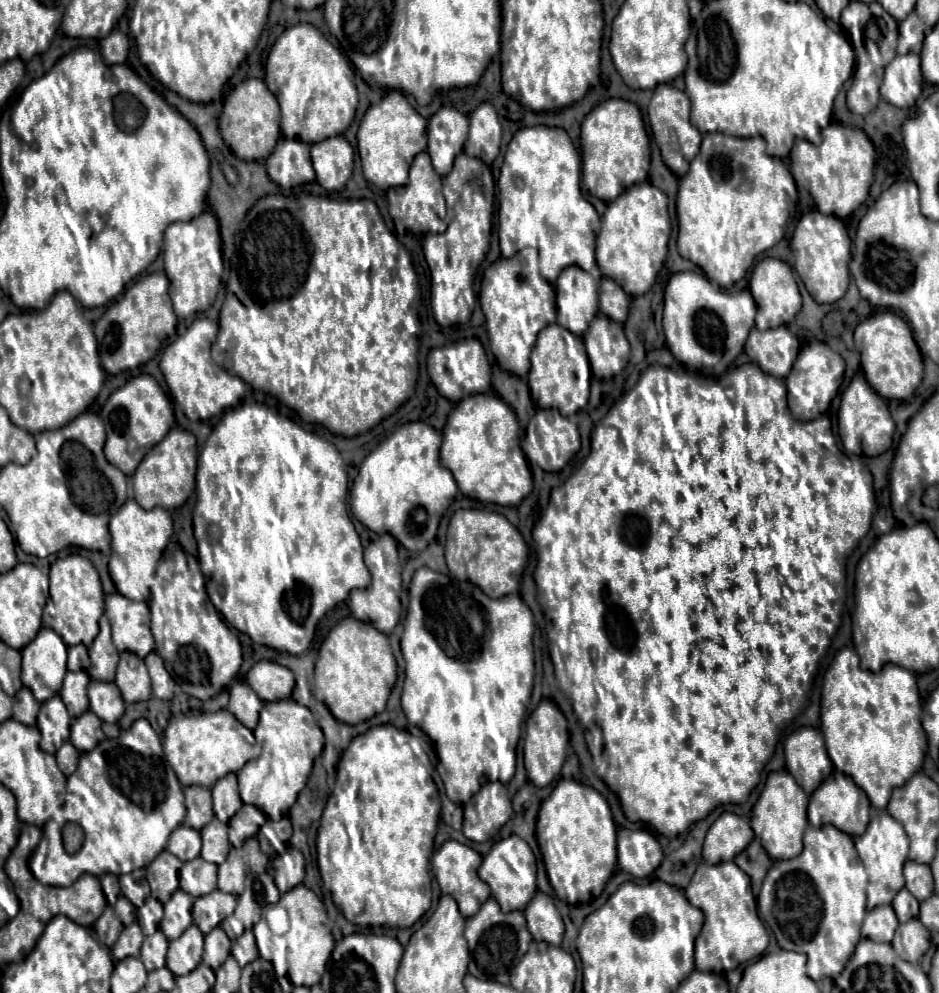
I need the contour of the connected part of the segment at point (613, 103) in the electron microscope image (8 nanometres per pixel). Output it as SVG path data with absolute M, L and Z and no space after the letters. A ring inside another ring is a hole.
M606 99L596 105L582 121L582 183L592 197L614 201L628 187L648 179L650 137L644 127L640 109L624 99Z

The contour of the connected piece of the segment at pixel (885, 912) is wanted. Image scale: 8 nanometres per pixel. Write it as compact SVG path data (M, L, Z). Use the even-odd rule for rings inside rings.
M880 905L866 913L862 923L862 937L872 941L892 941L896 927L898 919L892 905Z

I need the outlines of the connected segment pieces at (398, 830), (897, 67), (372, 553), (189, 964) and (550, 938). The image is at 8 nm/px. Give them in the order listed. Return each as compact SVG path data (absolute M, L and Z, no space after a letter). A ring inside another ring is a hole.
M380 725L358 735L338 763L336 786L328 797L317 833L317 862L334 904L354 925L376 927L386 923L404 929L430 909L430 855L440 819L440 795L431 776L429 752L429 747L406 729Z
M896 55L894 61L886 67L884 81L880 85L880 95L898 109L910 109L920 97L923 83L920 55Z
M384 533L380 535L376 541L372 541L366 551L364 551L364 563L372 575L372 583L368 589L354 589L350 593L348 599L348 607L352 611L352 615L364 623L374 625L376 629L380 629L382 633L390 633L396 623L400 621L400 613L402 613L402 603L400 603L400 589L402 589L402 565L398 559L398 543L392 535Z
M190 925L178 939L170 941L166 967L174 975L188 975L202 961L202 945L204 945L204 935L196 925Z
M538 891L536 897L532 897L532 901L528 903L524 915L528 921L528 931L536 941L548 941L550 945L562 943L564 923L550 895Z

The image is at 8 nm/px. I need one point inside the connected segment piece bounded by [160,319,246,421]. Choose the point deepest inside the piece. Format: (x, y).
(202, 389)

